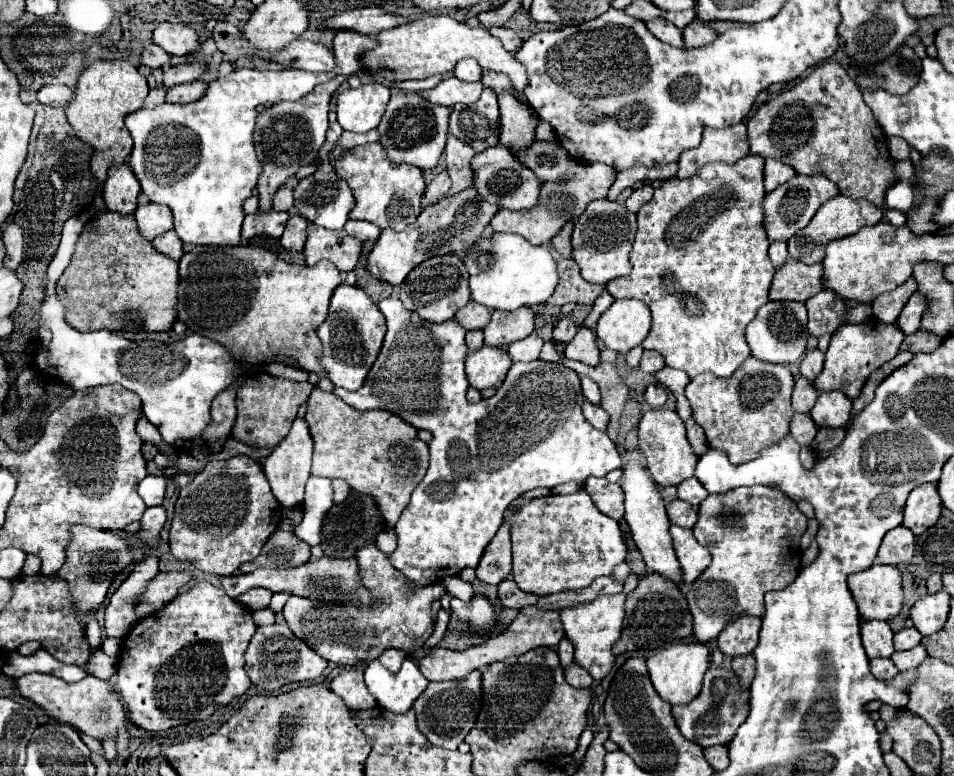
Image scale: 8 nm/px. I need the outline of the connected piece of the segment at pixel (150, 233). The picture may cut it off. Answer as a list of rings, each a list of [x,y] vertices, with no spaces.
[[[141,204],[137,210],[135,210],[135,220],[139,224],[139,232],[147,238],[147,240],[153,240],[161,234],[165,234],[167,230],[173,228],[173,216],[171,216],[171,210],[167,206],[161,206],[161,204]]]

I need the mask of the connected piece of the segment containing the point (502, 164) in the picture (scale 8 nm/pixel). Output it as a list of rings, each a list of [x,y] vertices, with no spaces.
[[[493,146],[475,154],[471,160],[471,168],[477,180],[473,182],[473,186],[477,188],[483,200],[497,204],[501,208],[509,208],[509,210],[529,210],[533,208],[533,204],[537,204],[541,182],[527,166],[519,162],[519,158],[515,158],[515,154],[509,148]]]

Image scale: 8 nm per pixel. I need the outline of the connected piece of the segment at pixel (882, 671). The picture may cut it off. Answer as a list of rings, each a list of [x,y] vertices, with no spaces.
[[[873,658],[871,660],[871,672],[877,680],[893,680],[897,676],[897,668],[889,658]]]

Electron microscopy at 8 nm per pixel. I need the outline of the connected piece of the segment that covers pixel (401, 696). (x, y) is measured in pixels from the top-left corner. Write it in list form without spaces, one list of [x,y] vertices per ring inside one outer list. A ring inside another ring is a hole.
[[[409,658],[403,662],[403,668],[397,674],[381,668],[379,660],[373,660],[365,666],[365,684],[379,702],[379,706],[395,714],[403,714],[421,696],[429,680]]]

